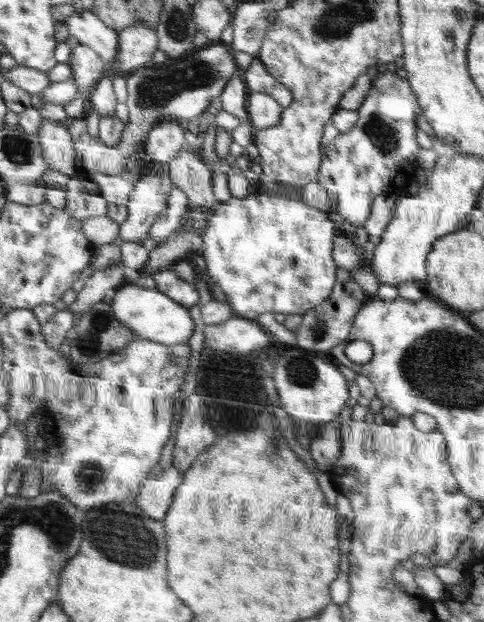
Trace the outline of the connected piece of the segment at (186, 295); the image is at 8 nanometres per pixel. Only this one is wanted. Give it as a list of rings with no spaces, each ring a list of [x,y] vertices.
[[[171,269],[167,271],[158,270],[150,276],[155,280],[155,288],[179,305],[185,306],[187,309],[199,305],[200,296],[193,284],[182,280]]]

